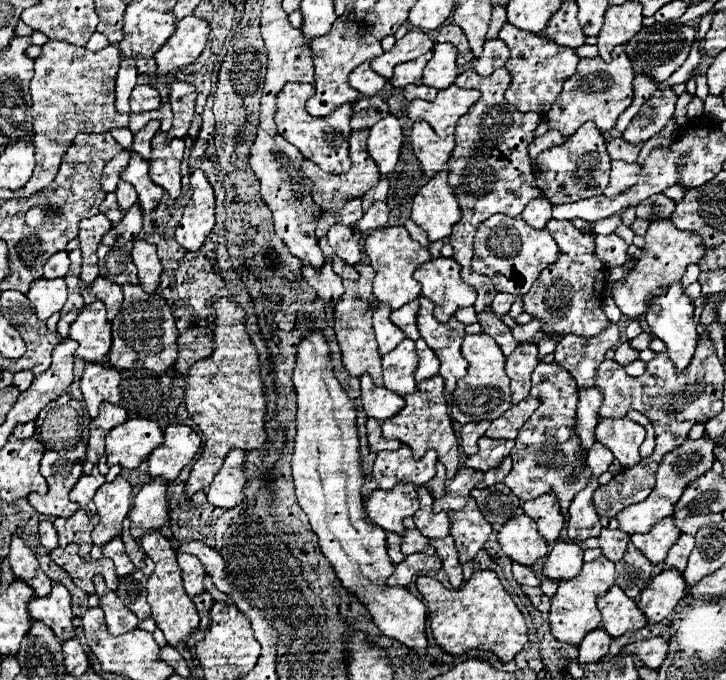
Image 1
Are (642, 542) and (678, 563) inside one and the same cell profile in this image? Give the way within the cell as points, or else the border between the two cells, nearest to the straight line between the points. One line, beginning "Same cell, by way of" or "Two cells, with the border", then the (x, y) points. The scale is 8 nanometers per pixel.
Two cells, with the border (665, 562), (668, 552), (671, 550), (671, 547), (675, 546), (675, 543), (677, 543), (682, 533)

